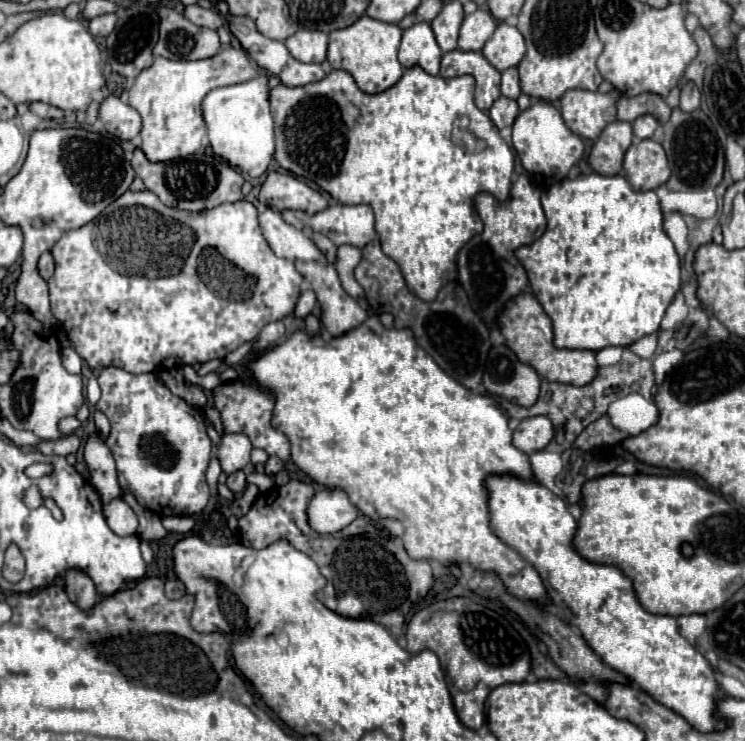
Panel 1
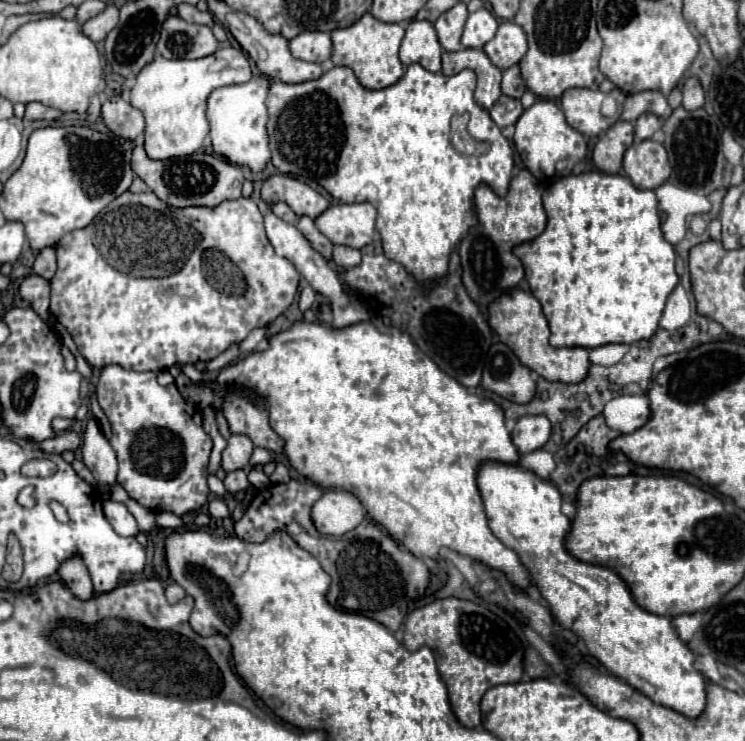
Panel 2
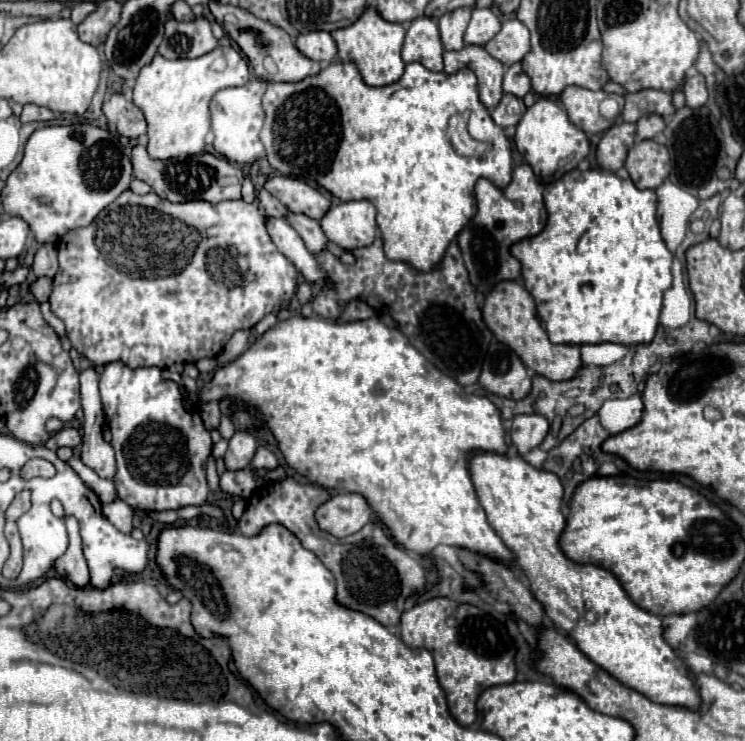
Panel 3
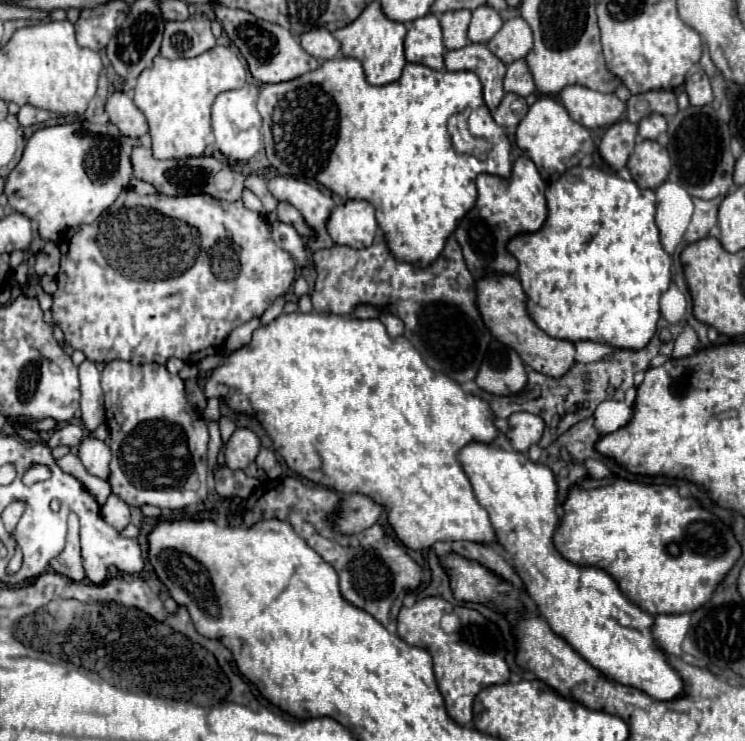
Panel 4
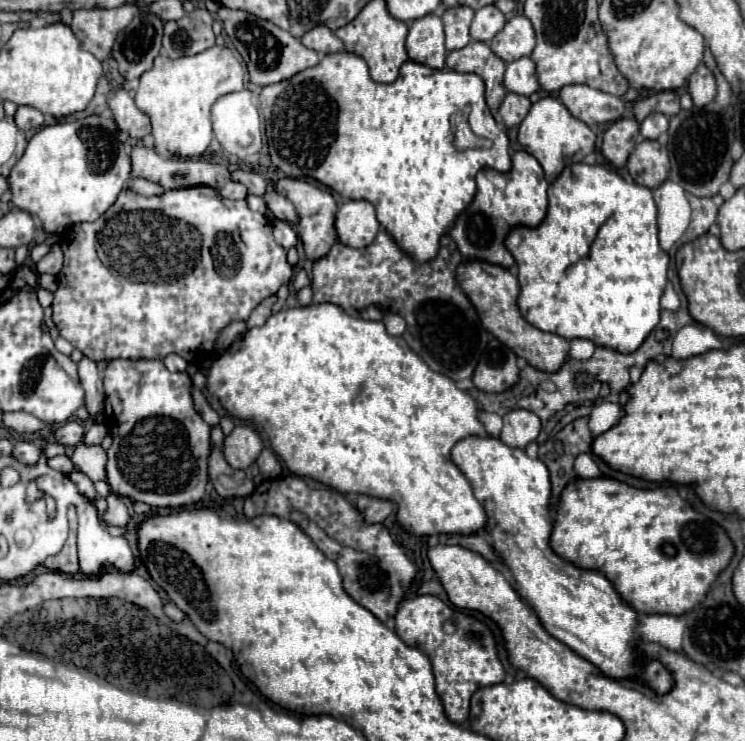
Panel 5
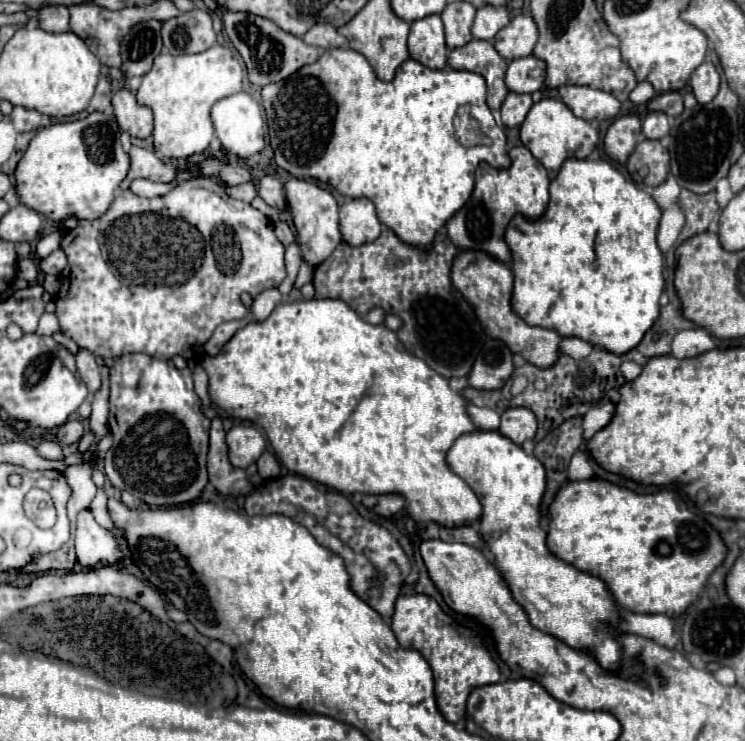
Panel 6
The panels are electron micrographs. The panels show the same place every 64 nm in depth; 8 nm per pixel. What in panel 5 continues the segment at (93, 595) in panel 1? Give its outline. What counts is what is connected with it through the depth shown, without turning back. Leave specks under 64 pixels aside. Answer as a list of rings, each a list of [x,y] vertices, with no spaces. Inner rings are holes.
[[[70,508],[68,510],[68,520],[70,520],[70,536],[64,544],[64,548],[56,554],[56,556],[50,556],[44,566],[48,570],[56,570],[56,572],[64,572],[64,574],[78,574],[80,570],[80,564],[78,564],[78,550],[76,550],[76,528],[78,528],[78,522],[76,522],[76,510]]]

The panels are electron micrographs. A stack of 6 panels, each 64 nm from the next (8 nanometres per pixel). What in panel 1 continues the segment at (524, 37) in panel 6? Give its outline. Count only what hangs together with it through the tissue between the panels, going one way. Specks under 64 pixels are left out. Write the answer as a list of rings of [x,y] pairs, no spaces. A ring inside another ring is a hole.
[[[500,22],[490,36],[490,40],[484,44],[482,54],[484,58],[500,72],[516,66],[524,58],[524,38],[518,32],[518,28]]]

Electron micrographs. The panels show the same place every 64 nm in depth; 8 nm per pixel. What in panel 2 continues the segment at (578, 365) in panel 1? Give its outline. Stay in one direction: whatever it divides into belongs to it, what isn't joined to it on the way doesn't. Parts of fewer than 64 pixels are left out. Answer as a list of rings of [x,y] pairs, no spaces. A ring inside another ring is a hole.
[[[514,288],[502,294],[502,298],[490,306],[490,326],[496,330],[500,340],[518,356],[518,360],[522,360],[522,364],[534,370],[540,378],[550,382],[566,382],[566,384],[578,384],[586,380],[586,372],[590,370],[588,350],[586,348],[552,348],[548,344],[548,338],[550,338],[548,320],[542,314],[542,306],[532,292],[524,288]]]

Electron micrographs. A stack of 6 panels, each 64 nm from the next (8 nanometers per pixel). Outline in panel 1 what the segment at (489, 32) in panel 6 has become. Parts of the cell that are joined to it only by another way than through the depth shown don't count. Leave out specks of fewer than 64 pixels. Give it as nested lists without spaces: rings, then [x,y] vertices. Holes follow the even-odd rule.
[[[476,10],[464,16],[458,36],[458,48],[464,52],[480,52],[486,40],[492,36],[494,28],[496,28],[494,18],[486,10]]]

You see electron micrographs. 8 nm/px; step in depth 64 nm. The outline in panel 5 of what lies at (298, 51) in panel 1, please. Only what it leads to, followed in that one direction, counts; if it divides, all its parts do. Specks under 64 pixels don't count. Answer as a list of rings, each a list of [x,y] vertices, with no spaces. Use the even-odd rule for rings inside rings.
[[[324,24],[312,28],[310,32],[306,32],[302,38],[302,44],[314,52],[322,52],[322,54],[334,54],[334,52],[342,52],[344,44],[340,38],[336,38]]]

